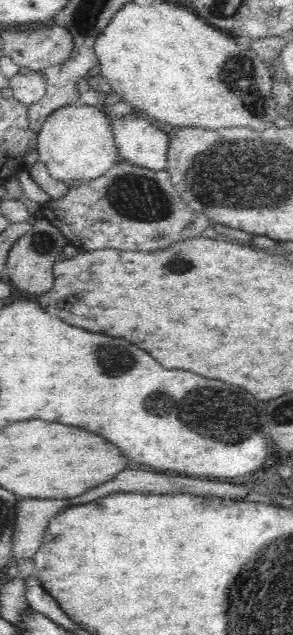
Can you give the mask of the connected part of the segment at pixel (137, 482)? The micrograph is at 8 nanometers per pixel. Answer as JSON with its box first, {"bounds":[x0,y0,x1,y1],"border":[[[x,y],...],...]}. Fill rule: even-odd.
{"bounds":[70,470,247,504],"border":[[[124,470],[112,482],[96,486],[94,490],[88,490],[84,498],[72,498],[70,502],[84,504],[112,492],[192,492],[192,494],[230,499],[244,499],[247,496],[242,486],[234,486],[234,484],[216,484],[208,480],[154,474],[154,472],[144,472],[144,470]]]}

